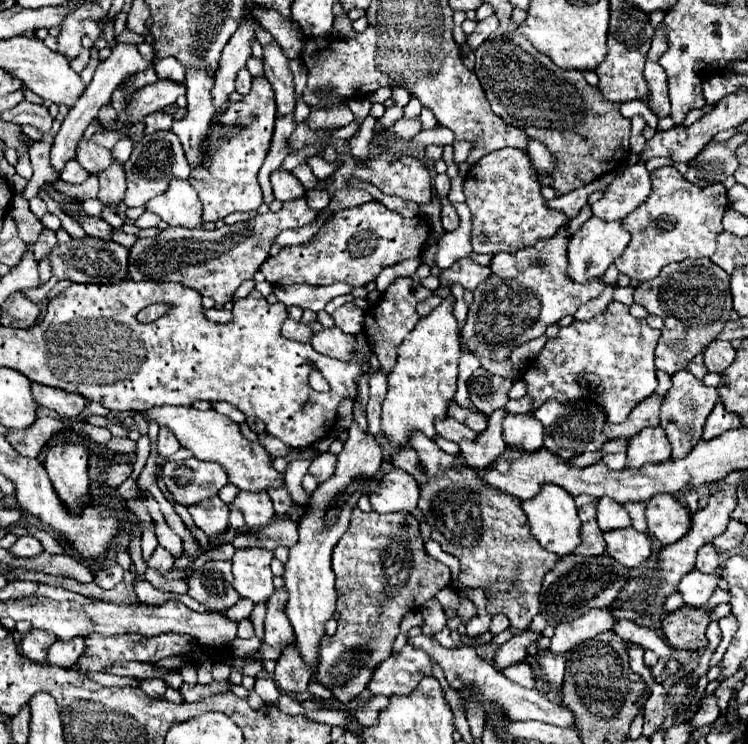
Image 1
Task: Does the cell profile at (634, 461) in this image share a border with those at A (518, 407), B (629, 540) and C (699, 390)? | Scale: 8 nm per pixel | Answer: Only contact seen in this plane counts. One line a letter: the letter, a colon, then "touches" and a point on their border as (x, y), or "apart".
A: apart
B: apart
C: touches (667, 438)

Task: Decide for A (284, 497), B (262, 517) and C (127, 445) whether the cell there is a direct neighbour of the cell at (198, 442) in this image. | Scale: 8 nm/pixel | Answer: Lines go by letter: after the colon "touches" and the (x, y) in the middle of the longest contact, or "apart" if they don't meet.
A: touches (274, 486)
B: touches (253, 491)
C: apart

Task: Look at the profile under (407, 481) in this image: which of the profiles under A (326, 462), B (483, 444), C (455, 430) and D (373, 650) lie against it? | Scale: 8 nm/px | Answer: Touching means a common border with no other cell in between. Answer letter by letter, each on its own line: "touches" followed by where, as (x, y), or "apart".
A: apart
B: apart
C: apart
D: touches (394, 511)

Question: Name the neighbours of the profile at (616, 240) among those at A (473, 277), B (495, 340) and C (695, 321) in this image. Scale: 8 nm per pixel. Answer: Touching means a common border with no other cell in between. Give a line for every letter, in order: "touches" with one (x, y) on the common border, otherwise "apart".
A: apart
B: touches (567, 267)
C: apart

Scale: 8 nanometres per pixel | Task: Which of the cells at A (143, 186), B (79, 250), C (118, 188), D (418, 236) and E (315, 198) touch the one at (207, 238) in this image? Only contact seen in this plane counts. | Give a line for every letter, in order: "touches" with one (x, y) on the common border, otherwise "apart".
A: apart
B: touches (128, 263)
C: apart
D: touches (263, 261)
E: touches (310, 207)

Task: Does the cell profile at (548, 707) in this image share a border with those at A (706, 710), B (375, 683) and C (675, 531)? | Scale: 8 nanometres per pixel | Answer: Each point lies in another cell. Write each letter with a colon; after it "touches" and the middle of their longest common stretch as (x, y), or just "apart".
A: apart
B: touches (422, 651)
C: apart

